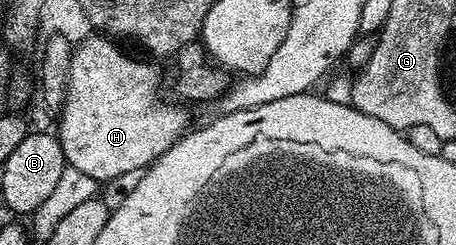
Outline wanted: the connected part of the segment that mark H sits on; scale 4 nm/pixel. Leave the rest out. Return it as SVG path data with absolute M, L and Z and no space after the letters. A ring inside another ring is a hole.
M97 33L74 46L69 65L69 88L59 112L59 138L66 164L88 173L95 181L117 179L132 171L144 172L164 151L171 149L190 126L184 106L165 102L162 96L162 72L157 72L149 63L140 63L124 55L116 46L120 47L112 38Z

